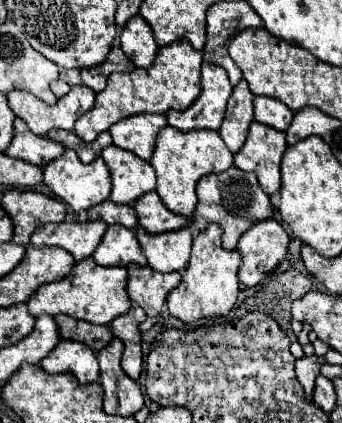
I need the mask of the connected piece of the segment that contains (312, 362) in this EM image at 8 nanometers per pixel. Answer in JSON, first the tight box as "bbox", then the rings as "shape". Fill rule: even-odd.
{"bbox":[295,356,325,402],"shape":[[[303,356],[299,360],[295,360],[295,372],[297,372],[297,380],[303,386],[305,392],[305,400],[313,402],[313,388],[315,388],[315,378],[319,376],[319,368],[321,364],[325,364],[325,360],[321,356]]]}

